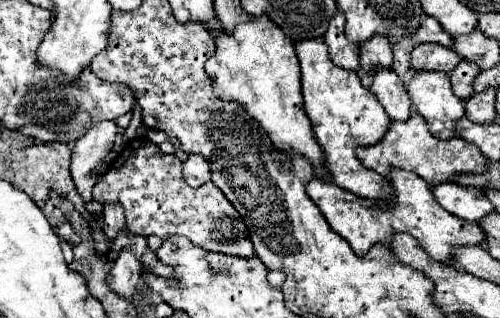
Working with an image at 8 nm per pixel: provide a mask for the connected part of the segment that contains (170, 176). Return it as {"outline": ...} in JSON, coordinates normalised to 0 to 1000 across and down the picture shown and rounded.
{"outline":[[[282,443],[274,469],[270,450],[254,456],[250,481],[234,494],[222,531],[190,582],[186,626],[206,645],[238,638],[250,657],[254,720],[266,739],[314,739],[322,752],[366,739],[386,770],[414,789],[478,808],[510,802],[490,701],[442,594],[434,594],[430,575],[394,594],[378,588],[366,563],[366,513],[358,494],[322,481],[322,469],[302,443]]]}

